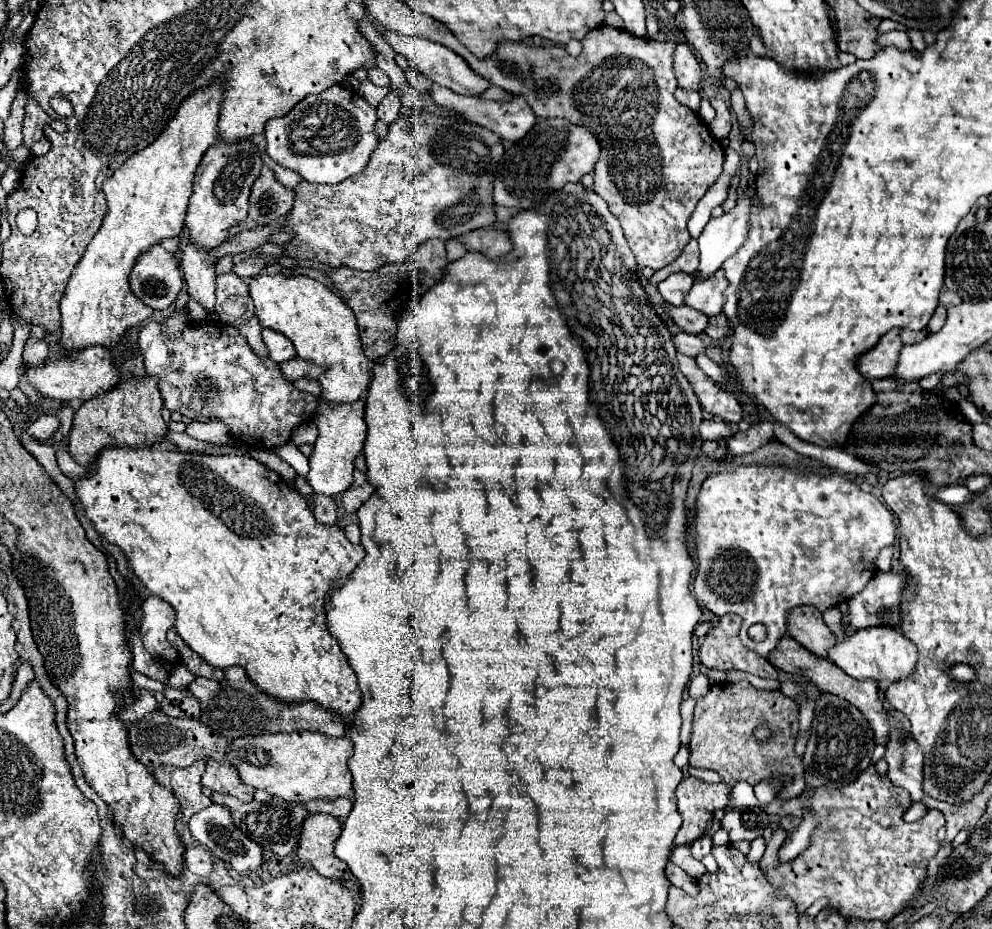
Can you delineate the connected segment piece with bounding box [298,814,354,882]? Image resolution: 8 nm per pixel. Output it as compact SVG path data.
M310 814L298 846L298 856L302 862L312 864L322 876L338 882L352 880L352 872L346 862L336 858L334 842L342 834L342 822L330 814Z

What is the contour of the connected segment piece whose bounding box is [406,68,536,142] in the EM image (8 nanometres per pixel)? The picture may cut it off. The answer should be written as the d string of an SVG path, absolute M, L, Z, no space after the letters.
M412 68L406 72L406 78L408 78L408 82L412 84L412 88L416 88L418 92L432 90L432 96L434 96L436 104L444 106L446 110L452 110L452 112L456 112L456 114L466 116L470 122L476 122L476 124L486 126L488 130L496 132L498 136L502 136L502 138L508 140L508 142L518 142L518 140L522 140L522 138L526 136L526 130L530 130L530 128L534 126L534 122L536 122L534 112L530 110L530 106L526 104L526 100L522 100L520 96L514 96L510 102L490 102L490 100L482 100L482 98L460 96L460 94L456 94L456 92L450 92L448 88L442 88L442 86L438 86L438 84L428 82L420 72L416 72L416 70L412 70Z

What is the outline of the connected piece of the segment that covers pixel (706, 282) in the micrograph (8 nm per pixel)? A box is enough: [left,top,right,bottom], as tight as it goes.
[686,270,728,316]

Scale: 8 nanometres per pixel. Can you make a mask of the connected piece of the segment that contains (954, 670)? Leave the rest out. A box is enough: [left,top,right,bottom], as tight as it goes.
[948,664,976,682]

